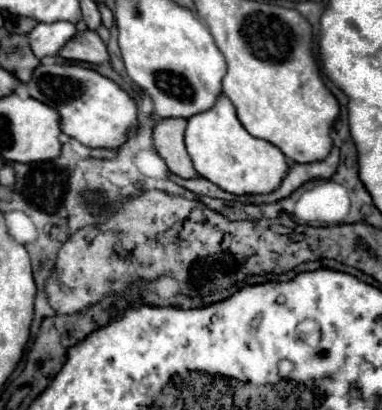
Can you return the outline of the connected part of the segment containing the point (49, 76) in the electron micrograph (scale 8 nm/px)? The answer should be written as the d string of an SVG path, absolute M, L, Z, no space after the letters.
M42 64L34 70L34 76L26 86L32 98L50 104L60 112L62 132L70 138L76 138L88 148L118 150L130 138L130 132L136 132L140 128L136 100L116 82L98 74L96 70L84 66Z

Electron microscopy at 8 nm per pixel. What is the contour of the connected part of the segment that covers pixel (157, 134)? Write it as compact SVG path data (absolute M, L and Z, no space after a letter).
M182 118L158 120L154 128L154 146L172 174L180 178L196 178L198 172L194 170L192 160L184 146L184 132L186 132L186 120Z

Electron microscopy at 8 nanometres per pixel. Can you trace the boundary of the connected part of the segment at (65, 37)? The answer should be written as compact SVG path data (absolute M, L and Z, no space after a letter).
M52 22L52 24L38 24L30 34L30 48L36 58L44 56L58 56L58 52L66 46L68 40L76 34L76 26L72 22Z

